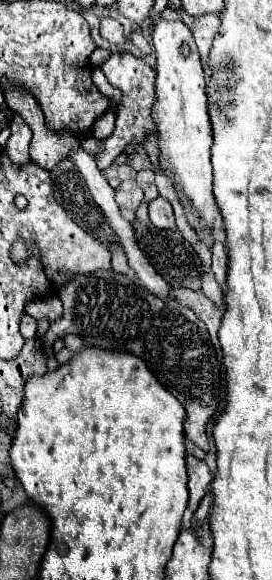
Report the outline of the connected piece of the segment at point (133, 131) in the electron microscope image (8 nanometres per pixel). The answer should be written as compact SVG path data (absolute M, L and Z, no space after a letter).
M111 54L103 64L101 64L101 70L103 74L107 76L109 84L119 88L121 90L121 104L117 106L117 122L115 122L115 130L113 134L103 140L101 144L101 150L95 154L95 160L97 166L103 170L107 166L113 164L113 160L125 150L127 144L143 144L145 140L145 134L147 132L155 132L155 126L153 126L153 120L151 120L151 106L155 102L155 88L153 88L153 82L155 82L155 70L145 64L141 58L135 58L133 54Z

